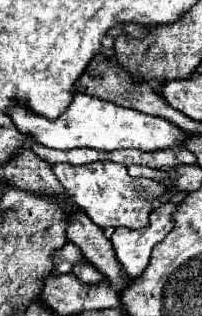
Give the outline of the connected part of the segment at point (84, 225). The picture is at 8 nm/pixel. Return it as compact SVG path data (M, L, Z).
M75 210L67 220L65 232L67 232L67 240L73 242L89 262L95 264L109 278L113 286L123 288L129 284L129 278L123 274L113 254L111 242L103 236L103 230L95 226L85 212Z

